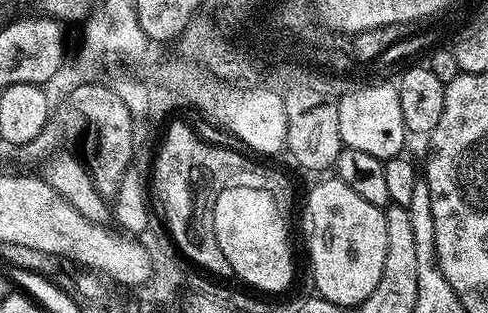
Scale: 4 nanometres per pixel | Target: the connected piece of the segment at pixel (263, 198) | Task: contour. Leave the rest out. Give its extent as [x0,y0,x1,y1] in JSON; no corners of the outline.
[213,187,295,293]

